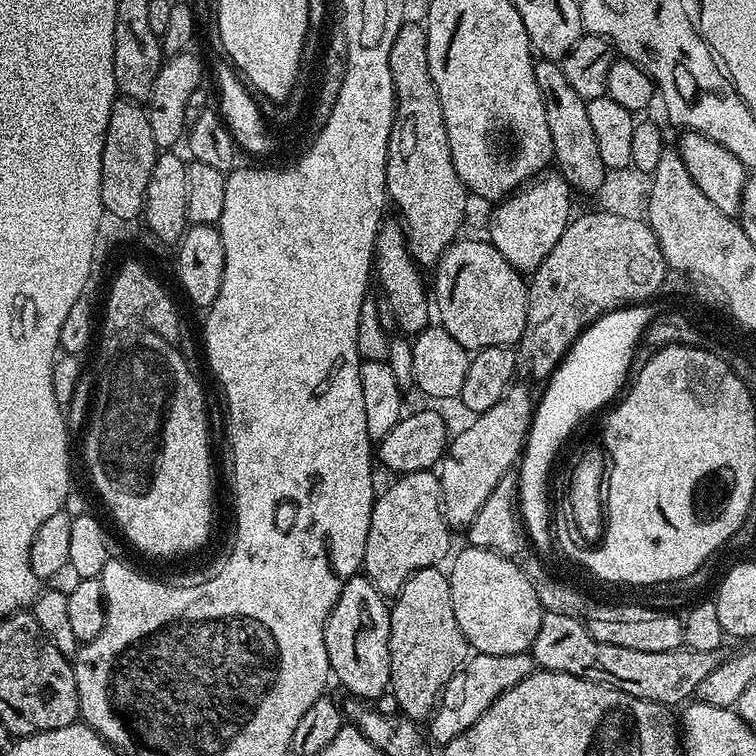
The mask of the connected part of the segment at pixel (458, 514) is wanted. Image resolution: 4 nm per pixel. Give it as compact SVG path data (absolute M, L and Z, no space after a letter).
M513 382L490 410L479 413L457 436L455 433L451 437L446 454L440 458L438 475L444 519L453 529L467 529L474 514L478 514L486 498L490 498L494 486L517 467L531 429L533 411L531 390L520 382Z

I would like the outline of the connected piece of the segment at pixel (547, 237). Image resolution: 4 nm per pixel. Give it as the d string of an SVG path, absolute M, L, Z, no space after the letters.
M548 170L535 177L527 186L515 191L511 196L499 201L492 212L492 221L488 224L487 239L521 274L531 274L554 250L558 238L566 230L572 212L573 189L568 187L559 171Z

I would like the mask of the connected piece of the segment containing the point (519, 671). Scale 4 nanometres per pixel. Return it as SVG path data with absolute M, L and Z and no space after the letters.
M485 652L473 655L465 663L462 671L450 678L450 682L441 692L439 701L426 724L426 732L431 743L436 746L449 744L458 734L462 734L482 714L486 714L500 695L518 682L525 680L534 670L534 661L528 652L518 654L486 654Z

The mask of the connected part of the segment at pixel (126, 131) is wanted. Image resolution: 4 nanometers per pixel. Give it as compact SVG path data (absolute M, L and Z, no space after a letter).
M117 99L112 106L102 146L102 206L105 212L126 219L137 219L143 213L146 186L150 182L157 155L147 111L137 101Z

